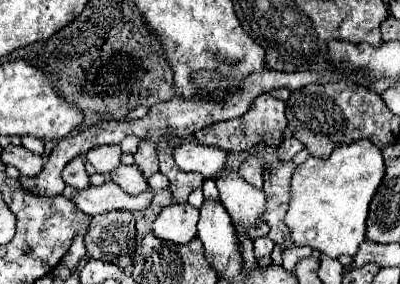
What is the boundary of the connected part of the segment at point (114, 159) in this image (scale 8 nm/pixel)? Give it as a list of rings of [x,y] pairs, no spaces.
[[[103,145],[103,147],[91,149],[85,157],[97,169],[97,173],[101,173],[101,175],[107,175],[121,165],[119,145]]]

